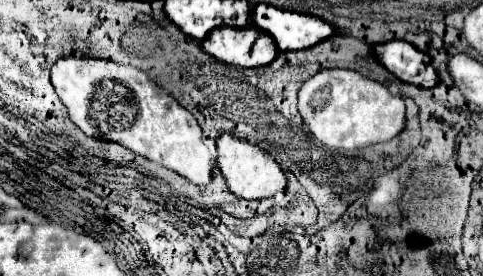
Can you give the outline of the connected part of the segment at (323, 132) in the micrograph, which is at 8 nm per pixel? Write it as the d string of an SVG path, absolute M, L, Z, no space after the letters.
M342 68L322 70L310 80L306 80L298 92L298 110L304 118L304 124L314 134L314 138L326 144L328 148L336 150L360 150L380 142L388 142L394 136L398 136L404 128L404 102L400 100L400 96L390 94L384 84L364 78L354 70L342 70Z

